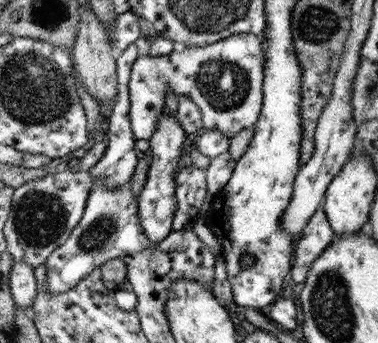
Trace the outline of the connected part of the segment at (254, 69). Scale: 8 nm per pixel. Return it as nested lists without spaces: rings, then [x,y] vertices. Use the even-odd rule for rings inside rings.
[[[240,33],[197,48],[177,47],[164,56],[146,55],[140,50],[133,62],[129,82],[130,122],[136,139],[149,140],[156,132],[160,115],[164,111],[167,91],[173,92],[175,96],[187,96],[195,102],[202,113],[205,130],[218,129],[232,138],[243,128],[256,124],[263,103],[264,50],[263,37],[252,33]]]

